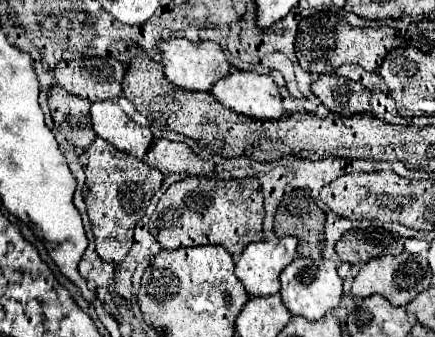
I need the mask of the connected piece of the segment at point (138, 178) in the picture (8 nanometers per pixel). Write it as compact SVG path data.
M97 137L85 153L79 157L79 163L85 171L83 199L87 205L87 215L93 225L97 253L107 263L121 263L133 243L133 229L137 221L145 215L145 209L151 197L159 191L163 175L157 169L151 169L141 159L119 153L111 143Z

